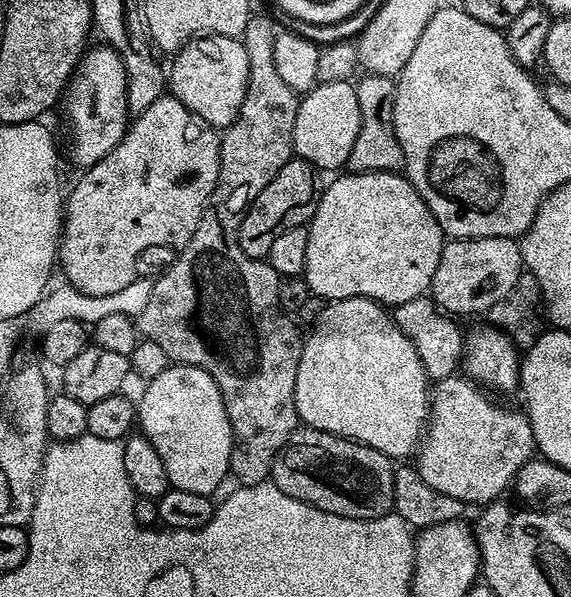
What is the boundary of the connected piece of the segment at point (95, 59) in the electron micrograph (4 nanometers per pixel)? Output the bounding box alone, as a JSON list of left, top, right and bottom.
[66,44,130,168]

